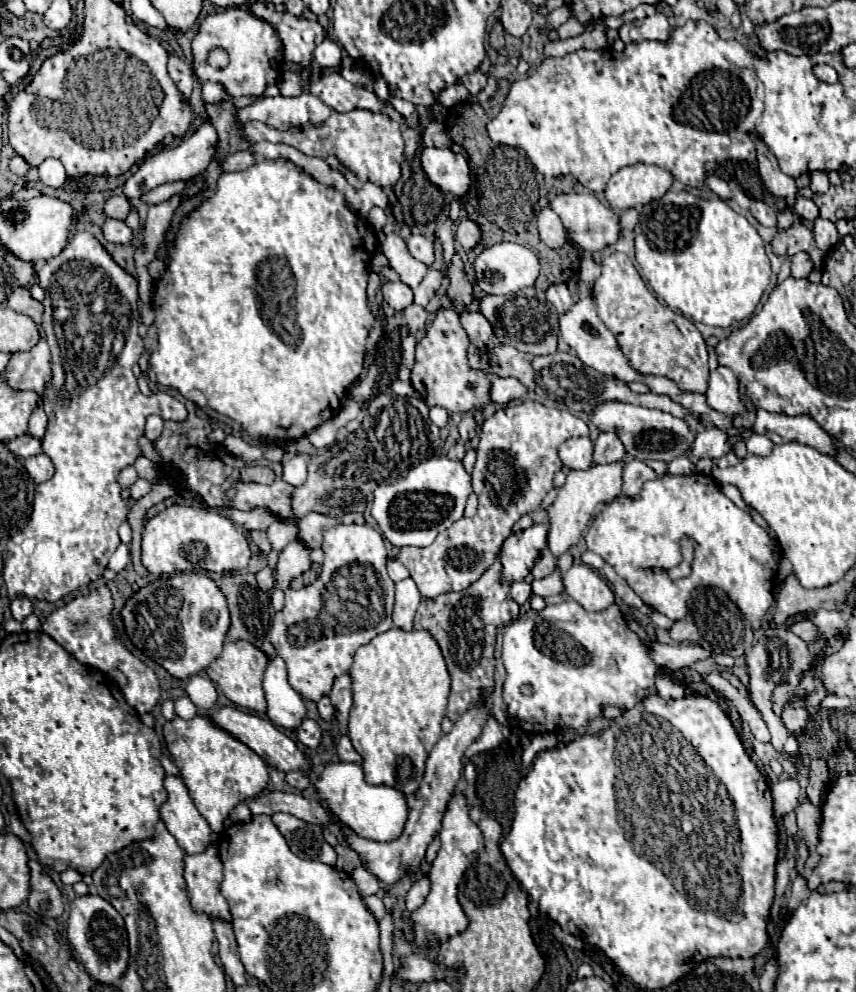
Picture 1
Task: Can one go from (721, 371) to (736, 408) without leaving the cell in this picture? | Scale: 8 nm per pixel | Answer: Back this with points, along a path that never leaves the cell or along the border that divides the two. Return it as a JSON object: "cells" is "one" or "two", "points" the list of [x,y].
{"cells":"one","points":[[732,382]]}

